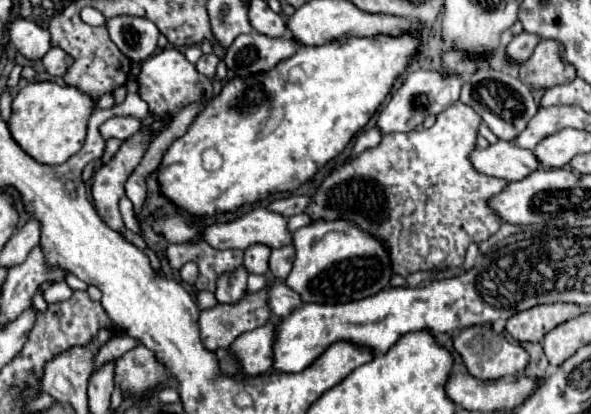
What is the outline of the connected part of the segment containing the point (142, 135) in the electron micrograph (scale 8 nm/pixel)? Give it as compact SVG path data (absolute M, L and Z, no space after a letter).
M165 114L161 120L153 120L149 126L143 126L143 128L141 128L139 132L135 132L129 140L123 140L119 152L117 152L107 164L103 164L103 166L93 174L91 196L93 196L93 202L95 202L95 210L97 210L97 214L101 216L101 220L103 220L105 224L109 224L109 228L113 228L113 230L123 230L125 236L127 236L127 240L131 240L131 242L137 244L139 248L145 248L145 242L143 242L143 238L133 236L129 230L125 230L117 204L119 204L119 198L125 196L125 182L127 182L127 178L131 176L131 172L137 168L137 164L141 162L143 154L147 152L149 144L153 142L153 136L157 136L157 132L163 132L169 124L171 124L171 116Z

